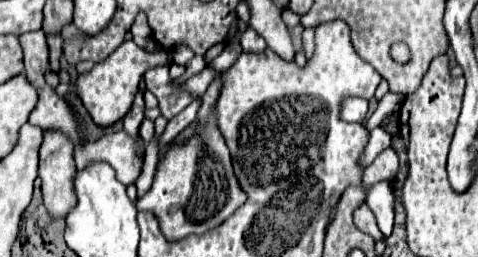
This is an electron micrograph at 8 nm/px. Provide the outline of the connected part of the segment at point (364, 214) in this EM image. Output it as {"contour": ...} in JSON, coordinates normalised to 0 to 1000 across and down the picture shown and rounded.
{"contour":[[[757,794],[745,825],[741,825],[741,872],[749,879],[749,895],[774,911],[782,934],[803,934],[799,903],[791,895],[787,879],[787,856],[782,856],[782,833],[774,825],[774,809],[766,794]]]}

